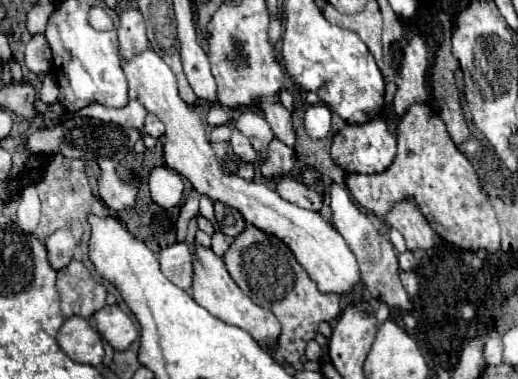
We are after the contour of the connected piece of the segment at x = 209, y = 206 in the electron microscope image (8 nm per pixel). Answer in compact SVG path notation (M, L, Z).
M201 194L201 196L199 196L199 202L201 202L201 210L199 210L199 214L201 214L201 216L205 216L207 220L211 220L211 222L215 224L215 230L219 232L219 226L217 226L215 216L213 216L213 200L211 200L209 196Z

